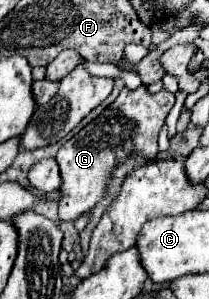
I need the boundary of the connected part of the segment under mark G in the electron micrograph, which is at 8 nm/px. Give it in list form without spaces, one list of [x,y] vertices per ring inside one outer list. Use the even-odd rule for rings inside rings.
[[[139,87],[135,91],[123,89],[113,105],[109,105],[79,135],[73,135],[69,141],[65,141],[65,145],[55,155],[55,161],[57,161],[59,171],[61,171],[59,221],[75,221],[79,215],[89,213],[93,209],[93,205],[105,195],[105,187],[107,187],[107,181],[111,177],[111,171],[117,167],[117,163],[123,161],[123,157],[129,151],[143,151],[149,159],[153,159],[157,155],[157,135],[159,135],[161,127],[165,125],[165,117],[173,109],[173,105],[175,105],[175,95],[167,93],[167,91],[149,93],[145,87]]]

